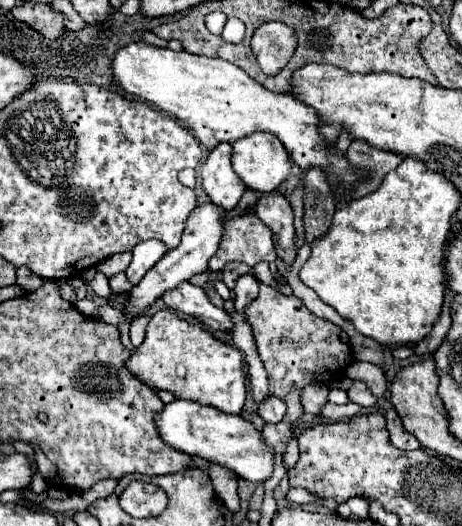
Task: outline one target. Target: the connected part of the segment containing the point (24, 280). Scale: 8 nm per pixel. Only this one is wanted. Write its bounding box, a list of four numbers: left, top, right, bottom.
[16,266,44,292]

